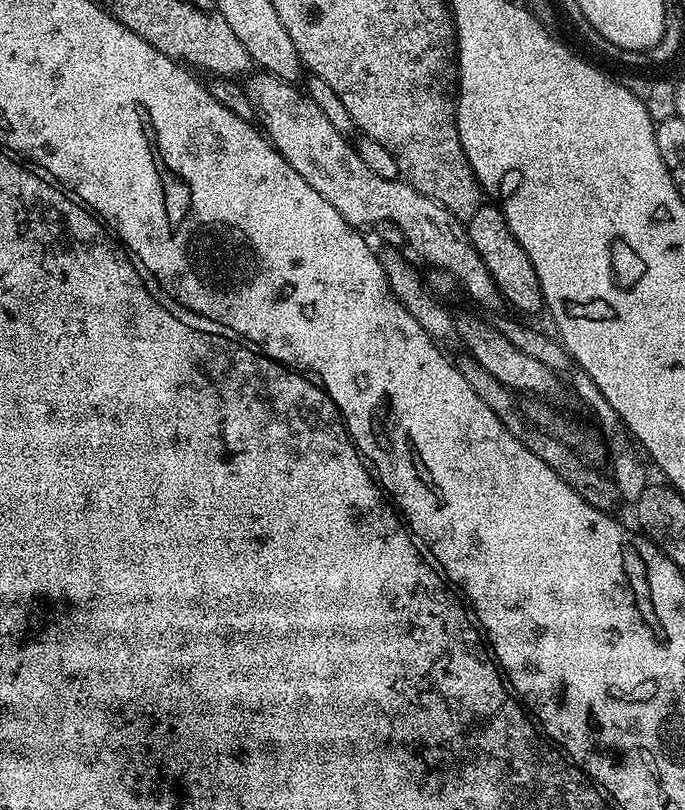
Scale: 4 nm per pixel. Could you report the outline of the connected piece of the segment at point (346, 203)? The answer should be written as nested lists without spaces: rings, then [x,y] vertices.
[[[263,70],[255,74],[257,76],[247,77],[249,80],[246,91],[250,102],[256,107],[259,127],[272,147],[282,154],[282,158],[286,158],[286,162],[290,162],[290,166],[294,166],[294,170],[298,170],[298,174],[302,174],[302,178],[306,178],[306,182],[310,182],[310,186],[314,186],[314,190],[318,190],[318,194],[322,194],[322,198],[326,198],[326,202],[330,202],[330,206],[334,206],[334,210],[338,210],[338,214],[342,214],[348,224],[357,230],[364,230],[367,224],[375,226],[380,222],[396,223],[405,234],[407,247],[412,247],[422,259],[429,260],[432,263],[430,265],[451,273],[457,285],[462,288],[464,286],[468,291],[470,299],[477,300],[484,308],[496,308],[502,304],[496,279],[486,268],[486,262],[482,262],[478,250],[474,250],[474,242],[470,242],[465,221],[450,214],[450,210],[446,210],[438,202],[426,198],[426,194],[422,194],[403,179],[391,180],[374,174],[374,170],[370,170],[370,166],[362,162],[359,151],[353,145],[352,148],[348,145],[349,137],[334,130],[334,126],[326,119],[326,114],[322,114],[322,110],[318,110],[314,101],[301,89],[299,92],[295,83],[270,76]]]

